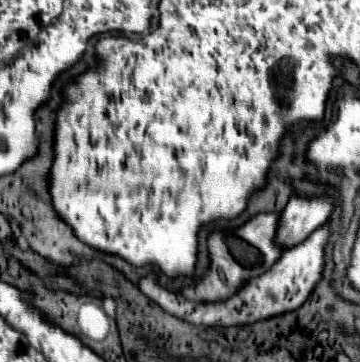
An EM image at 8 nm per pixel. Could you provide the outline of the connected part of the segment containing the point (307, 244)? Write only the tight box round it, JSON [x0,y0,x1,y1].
[139,225,329,327]

